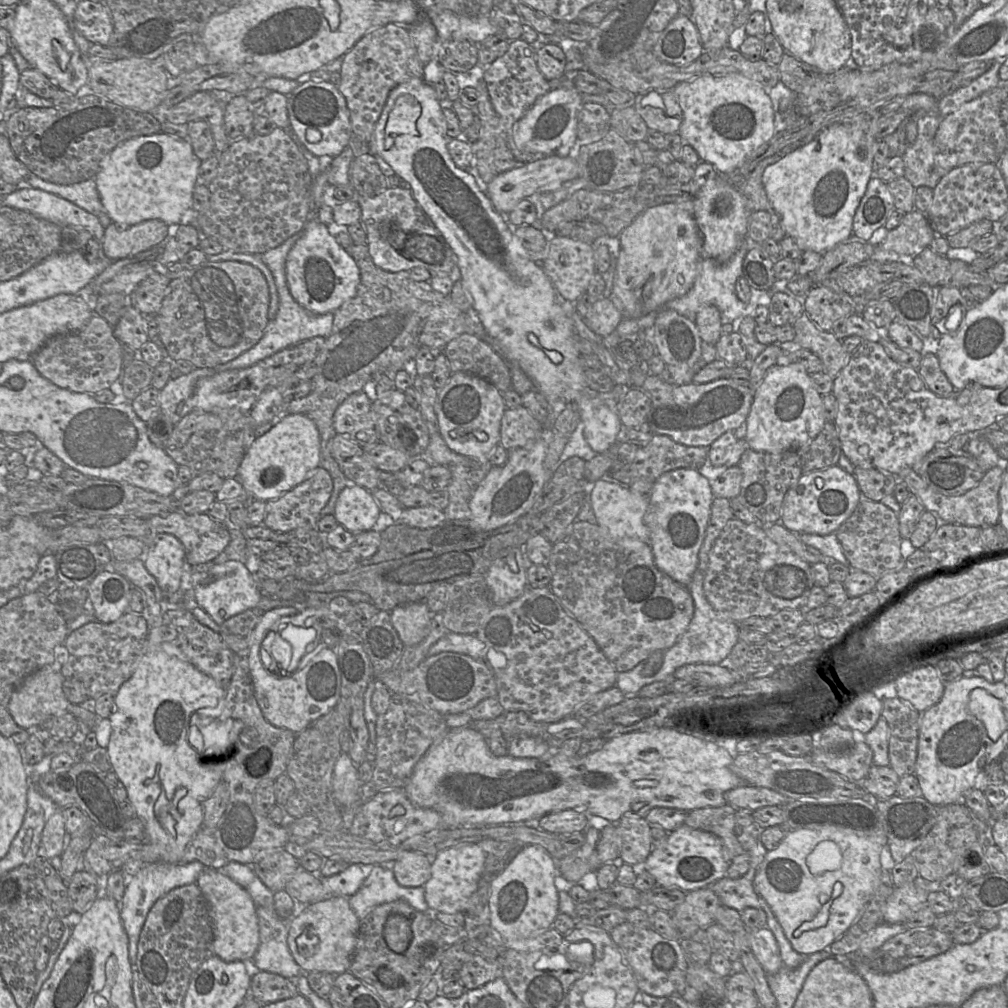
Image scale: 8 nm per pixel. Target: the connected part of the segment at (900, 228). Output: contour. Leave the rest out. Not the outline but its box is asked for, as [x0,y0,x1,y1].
[876,209,934,260]

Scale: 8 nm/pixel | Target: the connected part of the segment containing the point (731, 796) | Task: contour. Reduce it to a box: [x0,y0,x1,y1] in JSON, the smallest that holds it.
[724,785,787,811]

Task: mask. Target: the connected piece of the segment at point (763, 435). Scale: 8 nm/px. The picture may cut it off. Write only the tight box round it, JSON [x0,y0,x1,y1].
[746,364,825,453]

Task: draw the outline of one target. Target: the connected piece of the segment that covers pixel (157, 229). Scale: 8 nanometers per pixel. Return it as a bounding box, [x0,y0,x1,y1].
[101,219,168,261]

